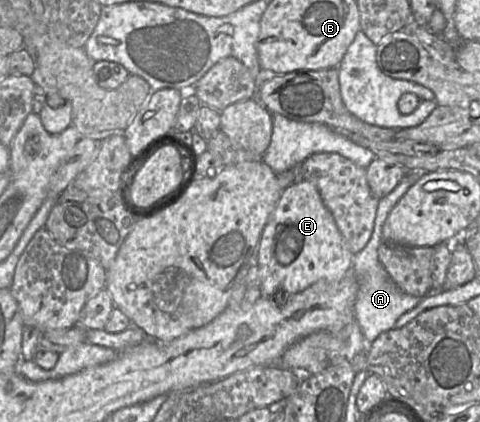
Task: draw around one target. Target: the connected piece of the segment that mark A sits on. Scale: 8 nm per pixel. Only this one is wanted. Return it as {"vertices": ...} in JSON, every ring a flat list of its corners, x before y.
{"vertices":[[410,170,391,193,379,200,372,236,367,245,353,256,352,272,358,282,354,317,368,343,372,343,381,333,394,328,397,320,422,300,422,298,405,293,393,282,378,259,378,248,383,242,383,226,391,211,424,173,426,171]]}

